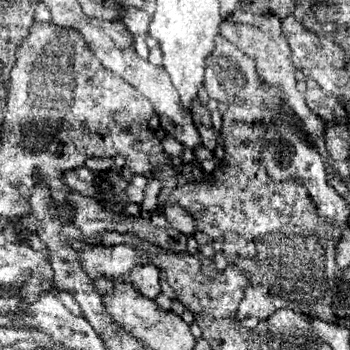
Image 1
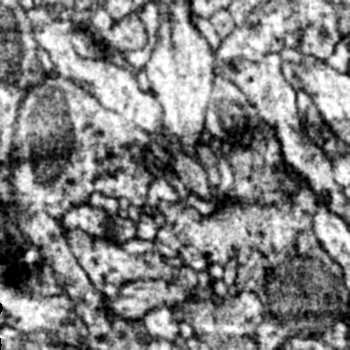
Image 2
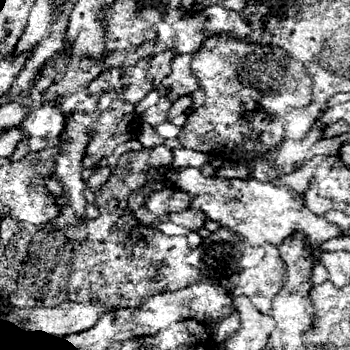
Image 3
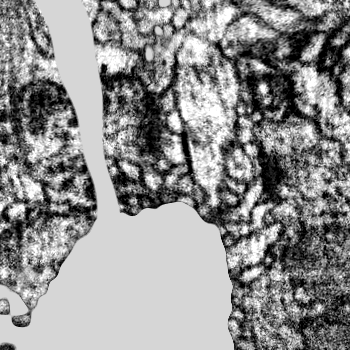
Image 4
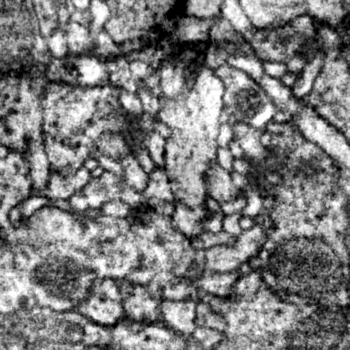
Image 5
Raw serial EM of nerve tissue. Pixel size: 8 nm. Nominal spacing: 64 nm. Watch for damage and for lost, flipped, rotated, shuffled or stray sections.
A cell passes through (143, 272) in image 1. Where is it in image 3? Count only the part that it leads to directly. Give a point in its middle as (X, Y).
(46, 122)

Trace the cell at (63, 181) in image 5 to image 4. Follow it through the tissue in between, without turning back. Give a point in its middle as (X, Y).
(79, 193)

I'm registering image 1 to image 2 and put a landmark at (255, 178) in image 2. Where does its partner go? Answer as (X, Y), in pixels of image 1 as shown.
(251, 146)

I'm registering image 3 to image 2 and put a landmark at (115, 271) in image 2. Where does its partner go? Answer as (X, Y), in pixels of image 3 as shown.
(116, 94)

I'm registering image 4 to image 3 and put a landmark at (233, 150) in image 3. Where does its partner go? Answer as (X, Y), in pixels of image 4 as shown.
(148, 115)

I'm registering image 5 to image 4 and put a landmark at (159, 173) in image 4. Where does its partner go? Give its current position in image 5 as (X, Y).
(145, 177)

